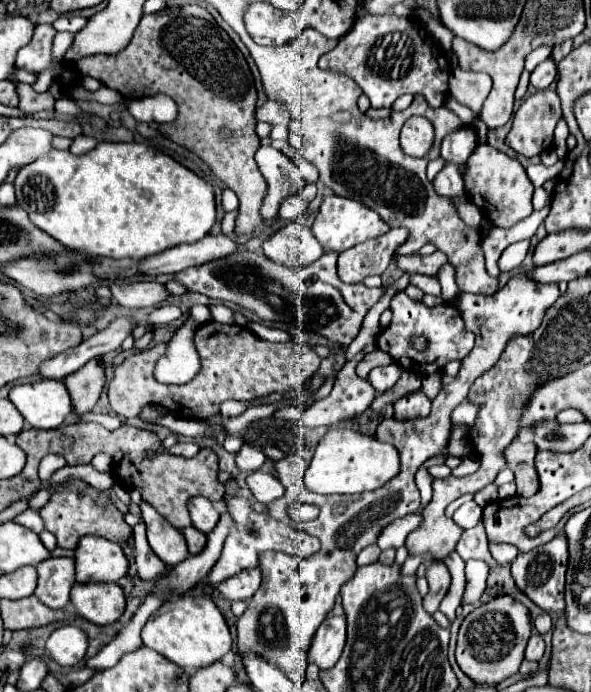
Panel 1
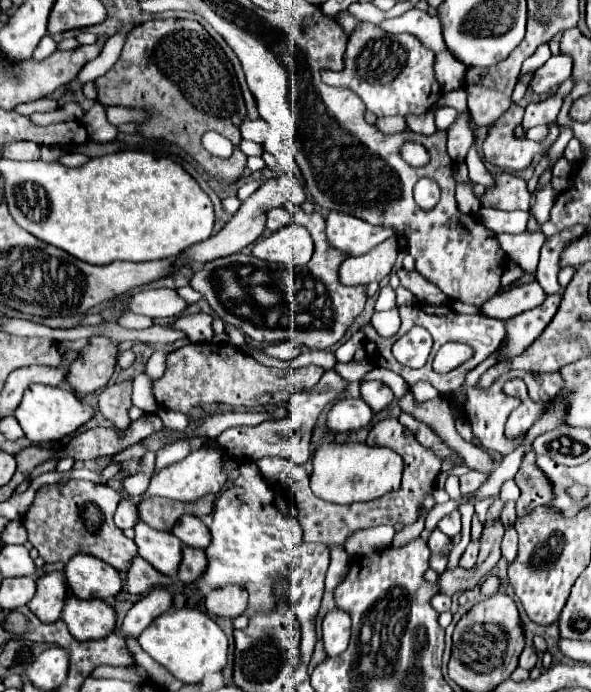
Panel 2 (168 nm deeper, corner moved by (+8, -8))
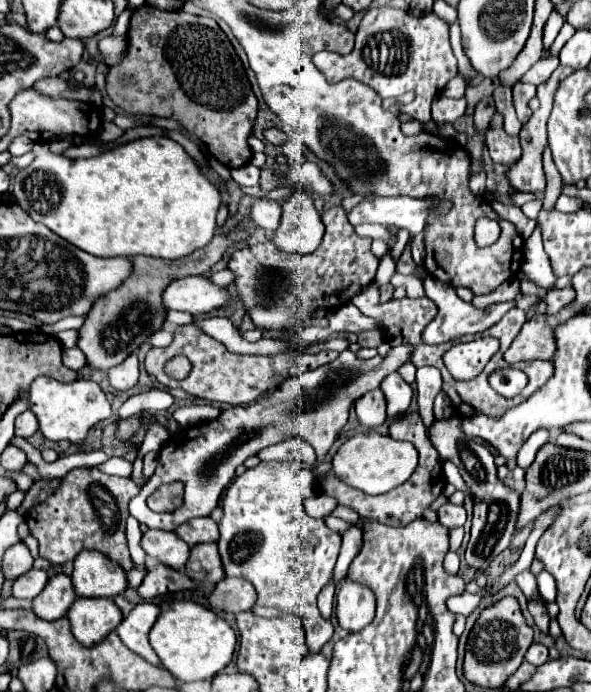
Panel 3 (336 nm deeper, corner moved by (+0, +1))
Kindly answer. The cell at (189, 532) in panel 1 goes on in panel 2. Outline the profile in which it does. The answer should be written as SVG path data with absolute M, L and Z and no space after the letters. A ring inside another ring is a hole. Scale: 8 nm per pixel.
M184 547L178 579L182 583L192 583L192 581L196 581L206 571L206 567L208 567L208 559L206 559L206 553L202 549Z

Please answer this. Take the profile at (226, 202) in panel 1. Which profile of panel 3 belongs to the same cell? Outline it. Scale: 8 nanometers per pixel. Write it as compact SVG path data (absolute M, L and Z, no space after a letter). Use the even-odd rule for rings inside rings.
M258 198L254 200L252 208L250 208L250 216L252 220L256 220L256 224L268 232L274 232L280 224L280 216L282 216L282 206L274 200L268 198Z

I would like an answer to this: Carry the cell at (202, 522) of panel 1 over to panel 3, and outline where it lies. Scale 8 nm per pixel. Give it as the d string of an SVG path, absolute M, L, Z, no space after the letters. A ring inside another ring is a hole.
M210 516L192 518L192 520L184 522L184 524L180 524L174 532L190 546L218 540L218 524Z

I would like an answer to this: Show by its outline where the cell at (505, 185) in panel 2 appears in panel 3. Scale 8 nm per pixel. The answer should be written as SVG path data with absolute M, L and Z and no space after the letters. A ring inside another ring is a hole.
M558 66L552 76L542 82L538 86L538 100L540 100L540 108L532 114L532 118L522 126L520 130L520 142L522 142L522 158L510 166L506 174L509 184L515 190L520 192L532 192L536 196L543 196L544 188L546 188L546 176L544 176L544 170L542 170L542 150L546 146L546 122L548 122L548 116L552 112L552 100L554 100L554 94L556 94L556 88L560 84L560 80L564 80L566 76L570 76L574 70L572 68L566 68L566 66Z

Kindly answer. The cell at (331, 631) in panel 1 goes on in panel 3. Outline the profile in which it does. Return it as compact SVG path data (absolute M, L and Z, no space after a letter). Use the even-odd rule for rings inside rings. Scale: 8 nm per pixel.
M342 580L336 594L336 620L348 632L360 632L374 618L376 600L370 588Z

